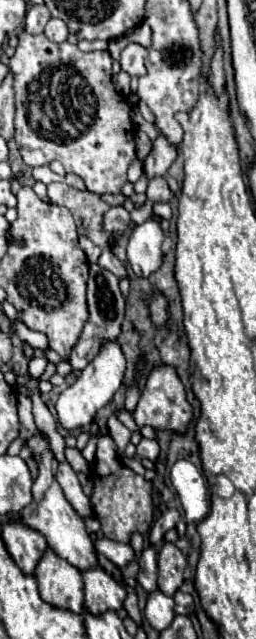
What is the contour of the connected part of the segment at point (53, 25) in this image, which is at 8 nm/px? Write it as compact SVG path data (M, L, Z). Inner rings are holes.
M50 19L46 25L44 35L54 43L64 43L68 39L68 27L62 19Z

